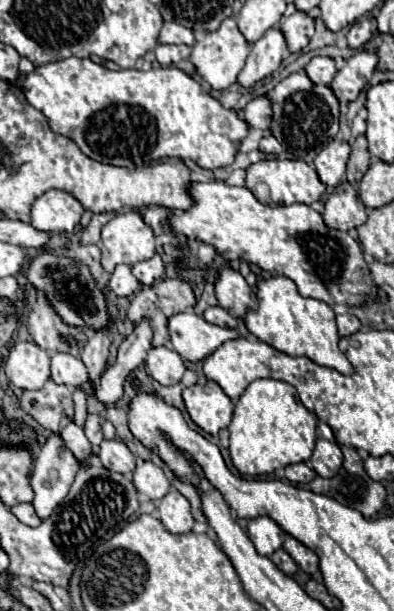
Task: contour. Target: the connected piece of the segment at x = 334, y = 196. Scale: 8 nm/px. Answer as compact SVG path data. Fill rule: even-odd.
M341 183L325 201L323 221L331 229L349 231L367 221L367 207L351 183Z

